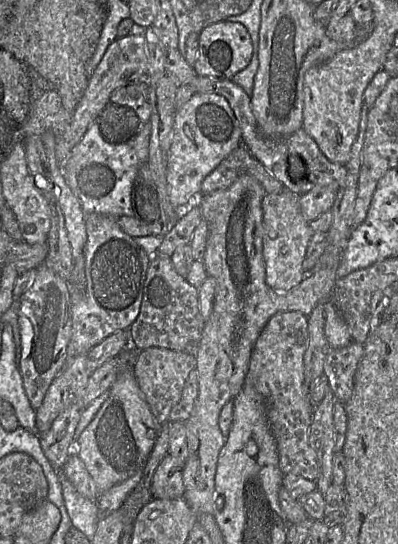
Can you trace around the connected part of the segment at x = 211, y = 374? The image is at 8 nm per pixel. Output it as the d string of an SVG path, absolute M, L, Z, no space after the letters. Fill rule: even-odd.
M243 174L229 187L201 196L199 207L202 219L207 223L207 242L204 256L206 272L216 282L215 298L210 317L205 321L196 350L198 394L190 417L184 421L187 430L189 454L183 472L184 498L199 515L215 514L215 475L219 453L226 437L219 428L218 419L223 406L241 391L249 369L251 354L264 326L275 314L283 311L299 311L309 315L314 307L327 299L336 283L338 267L317 267L307 273L304 279L287 292L276 292L265 283L265 262L263 259L263 211L262 199L266 191L252 176Z

